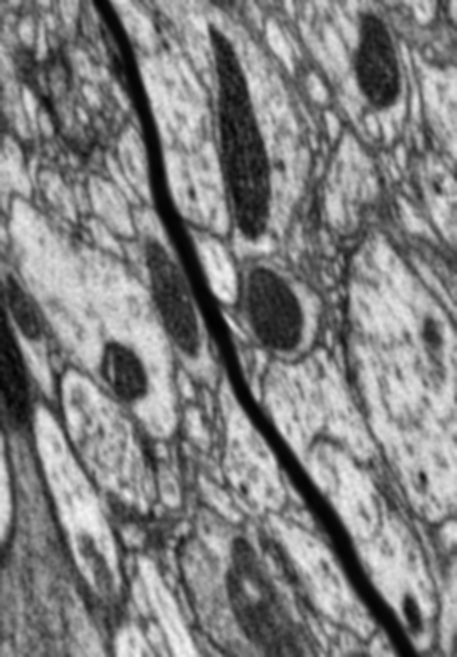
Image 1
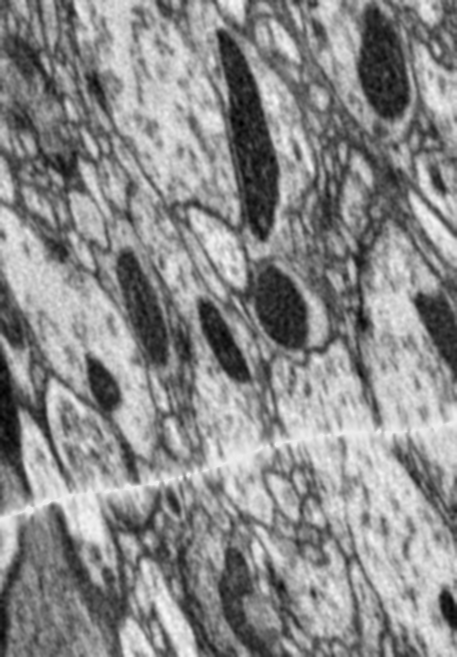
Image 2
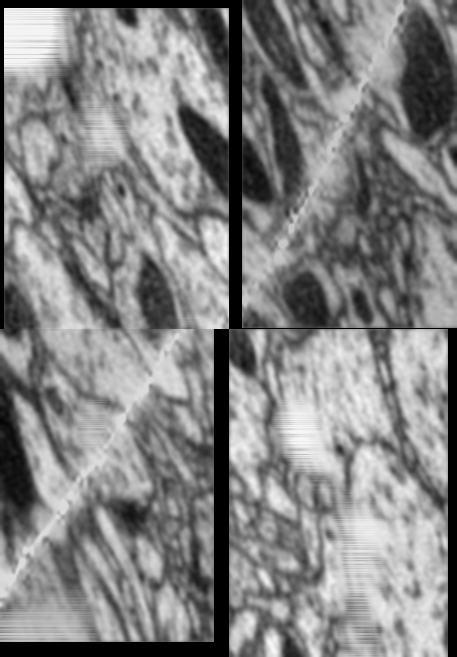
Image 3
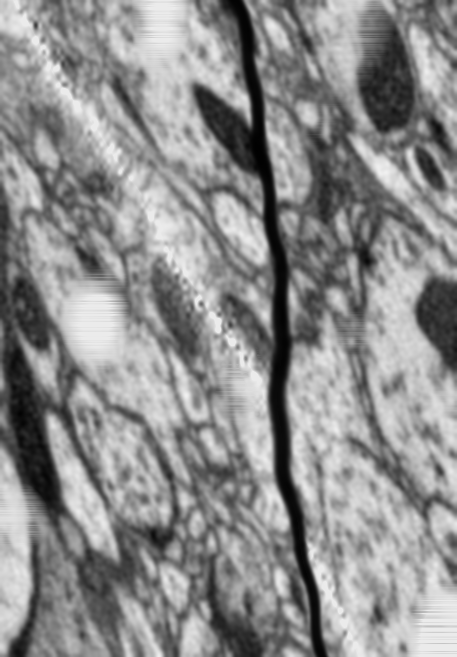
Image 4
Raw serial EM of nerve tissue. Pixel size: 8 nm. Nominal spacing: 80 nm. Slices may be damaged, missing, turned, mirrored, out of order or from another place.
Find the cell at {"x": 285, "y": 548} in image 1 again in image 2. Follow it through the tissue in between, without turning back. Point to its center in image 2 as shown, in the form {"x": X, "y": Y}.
{"x": 320, "y": 598}

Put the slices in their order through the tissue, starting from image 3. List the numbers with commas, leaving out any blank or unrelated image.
3, 4, 2, 1

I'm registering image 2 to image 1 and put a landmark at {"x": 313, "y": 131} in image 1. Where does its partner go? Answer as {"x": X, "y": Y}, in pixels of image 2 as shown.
{"x": 316, "y": 128}

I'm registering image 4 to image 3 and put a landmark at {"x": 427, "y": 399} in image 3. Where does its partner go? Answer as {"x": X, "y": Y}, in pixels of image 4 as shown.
{"x": 411, "y": 402}

